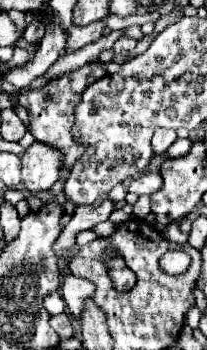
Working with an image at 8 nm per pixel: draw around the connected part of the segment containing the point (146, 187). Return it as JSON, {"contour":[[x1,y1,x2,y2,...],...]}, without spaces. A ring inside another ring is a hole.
{"contour":[[148,172,148,174,132,180,128,190,136,196,142,196,142,194,154,194,160,186,162,186,162,176,154,174,154,172]]}

